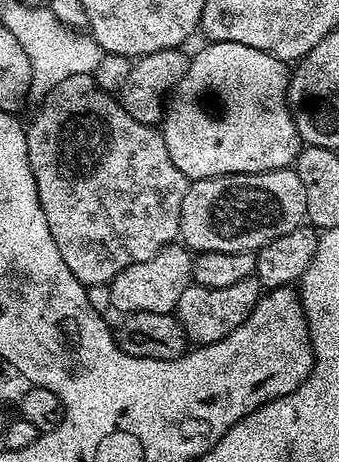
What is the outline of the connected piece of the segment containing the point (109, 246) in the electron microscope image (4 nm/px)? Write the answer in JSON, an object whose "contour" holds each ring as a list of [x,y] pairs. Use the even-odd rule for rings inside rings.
{"contour":[[[92,75],[72,76],[59,82],[59,86],[44,93],[42,100],[45,101],[42,102],[41,109],[38,110],[37,117],[33,120],[33,125],[31,123],[28,125],[25,141],[39,202],[43,206],[43,214],[52,217],[49,221],[51,238],[55,238],[55,246],[59,246],[59,254],[63,254],[63,262],[67,262],[67,270],[77,272],[79,268],[77,263],[85,264],[88,260],[94,260],[97,264],[113,264],[114,273],[122,272],[127,270],[127,266],[135,266],[135,262],[147,262],[147,258],[155,258],[159,250],[174,243],[181,231],[183,198],[187,194],[191,181],[188,176],[182,174],[179,166],[175,166],[175,162],[171,162],[171,154],[165,145],[164,135],[154,125],[135,122],[135,118],[131,118],[131,114],[127,114],[127,110],[121,105],[120,99],[116,95],[109,95],[103,91]],[[108,216],[113,216],[113,228],[109,228]]]}

